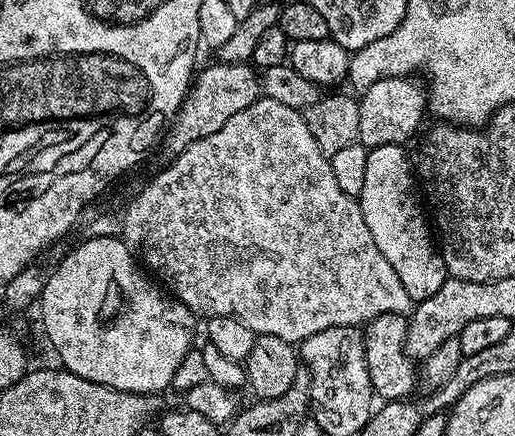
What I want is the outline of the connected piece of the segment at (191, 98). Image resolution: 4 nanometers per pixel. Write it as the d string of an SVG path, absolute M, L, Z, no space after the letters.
M221 61L217 65L209 65L205 70L194 76L188 93L185 94L185 102L177 110L163 137L165 149L170 158L177 157L191 143L199 139L207 139L207 135L215 135L231 115L239 115L251 103L255 103L262 96L261 78L258 70L252 64L227 63Z

